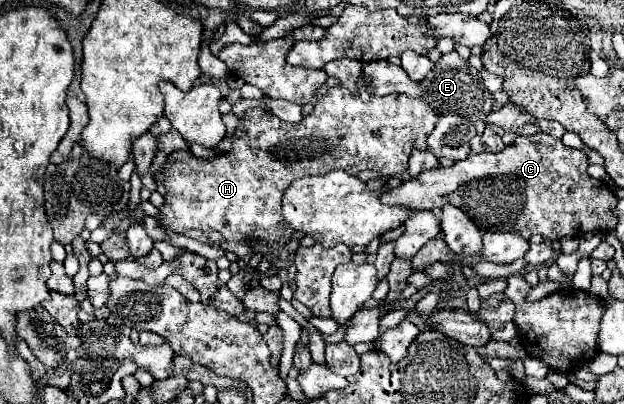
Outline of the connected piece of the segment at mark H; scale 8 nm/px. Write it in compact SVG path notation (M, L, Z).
M344 85L330 87L328 95L322 97L320 101L316 101L312 113L310 113L308 117L304 117L304 119L302 119L300 123L296 123L296 125L278 119L278 117L272 115L270 111L264 111L264 109L248 109L248 111L244 113L242 121L240 121L240 123L242 123L242 129L246 129L246 133L242 133L242 137L234 141L232 151L228 151L228 153L218 153L218 155L210 157L210 159L196 157L192 151L184 151L184 149L174 151L174 153L168 155L168 159L166 159L164 167L162 167L162 179L164 179L166 195L164 195L164 205L160 207L160 215L158 215L156 219L160 221L160 225L162 225L166 231L180 233L180 235L182 235L182 233L188 233L188 231L192 231L192 229L200 229L200 231L212 229L212 231L218 231L218 233L224 237L224 241L262 241L262 243L266 243L266 245L272 247L272 249L284 247L284 245L292 239L292 233L294 233L292 227L284 221L282 209L280 209L280 205L282 205L282 195L284 195L284 191L290 187L290 181L300 179L300 177L304 177L304 175L326 175L326 173L330 173L330 171L334 171L334 169L342 169L342 171L346 171L348 175L358 175L358 173L364 171L364 169L374 169L374 171L378 171L384 179L394 177L394 175L398 175L398 173L404 173L404 171L408 169L408 157L412 155L412 151L414 151L414 149L426 149L426 137L428 137L428 133L432 133L436 121L438 121L438 115L436 115L428 105L424 105L420 99L412 99L412 97L406 97L406 95L384 95L384 97L372 97L368 103L364 103L360 97L350 95L350 91L348 91Z

